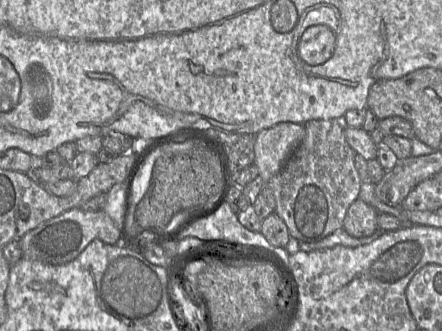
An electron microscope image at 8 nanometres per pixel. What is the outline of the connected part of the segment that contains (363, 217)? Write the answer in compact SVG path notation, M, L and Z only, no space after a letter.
M357 198L347 210L343 229L354 238L371 236L379 229L378 214L375 208Z

